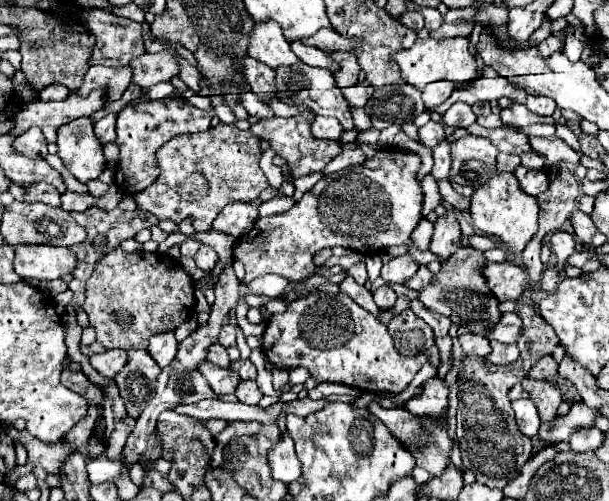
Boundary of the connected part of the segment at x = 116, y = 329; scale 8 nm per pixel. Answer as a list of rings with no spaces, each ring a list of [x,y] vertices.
[[[121,248],[97,260],[87,280],[83,310],[97,332],[97,342],[105,348],[139,350],[147,348],[149,338],[161,332],[173,332],[185,320],[195,316],[195,282],[183,270],[181,262],[161,252],[123,252]]]

